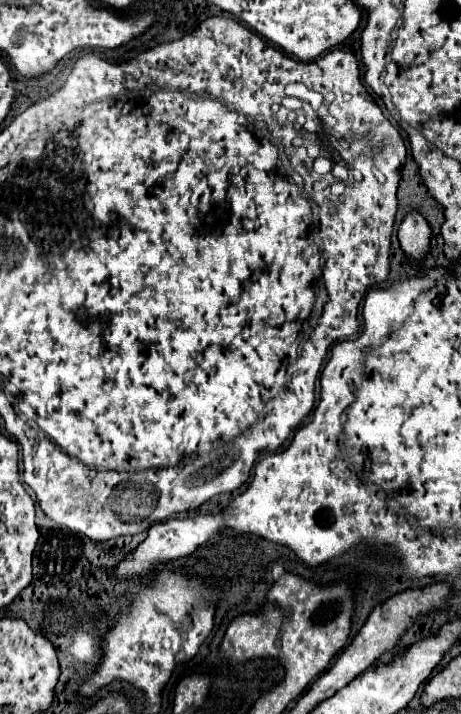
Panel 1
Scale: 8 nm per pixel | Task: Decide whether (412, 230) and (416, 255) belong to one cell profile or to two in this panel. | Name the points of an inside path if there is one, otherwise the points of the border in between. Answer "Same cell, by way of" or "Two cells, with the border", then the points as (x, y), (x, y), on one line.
Same cell, by way of (414, 243)

